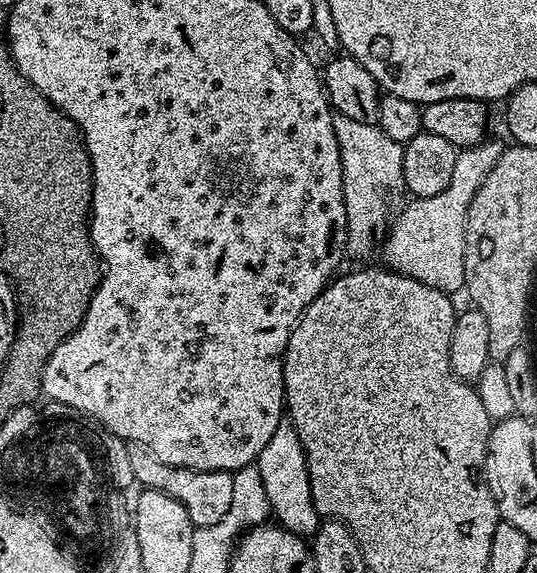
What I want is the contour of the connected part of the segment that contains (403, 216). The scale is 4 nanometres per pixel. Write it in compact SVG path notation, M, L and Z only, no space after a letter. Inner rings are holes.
M487 138L473 148L464 148L456 158L452 182L440 194L427 200L411 199L410 205L393 217L380 248L385 267L408 278L416 278L447 294L465 285L464 250L466 249L466 219L468 206L484 178L492 170L504 149L503 142Z

